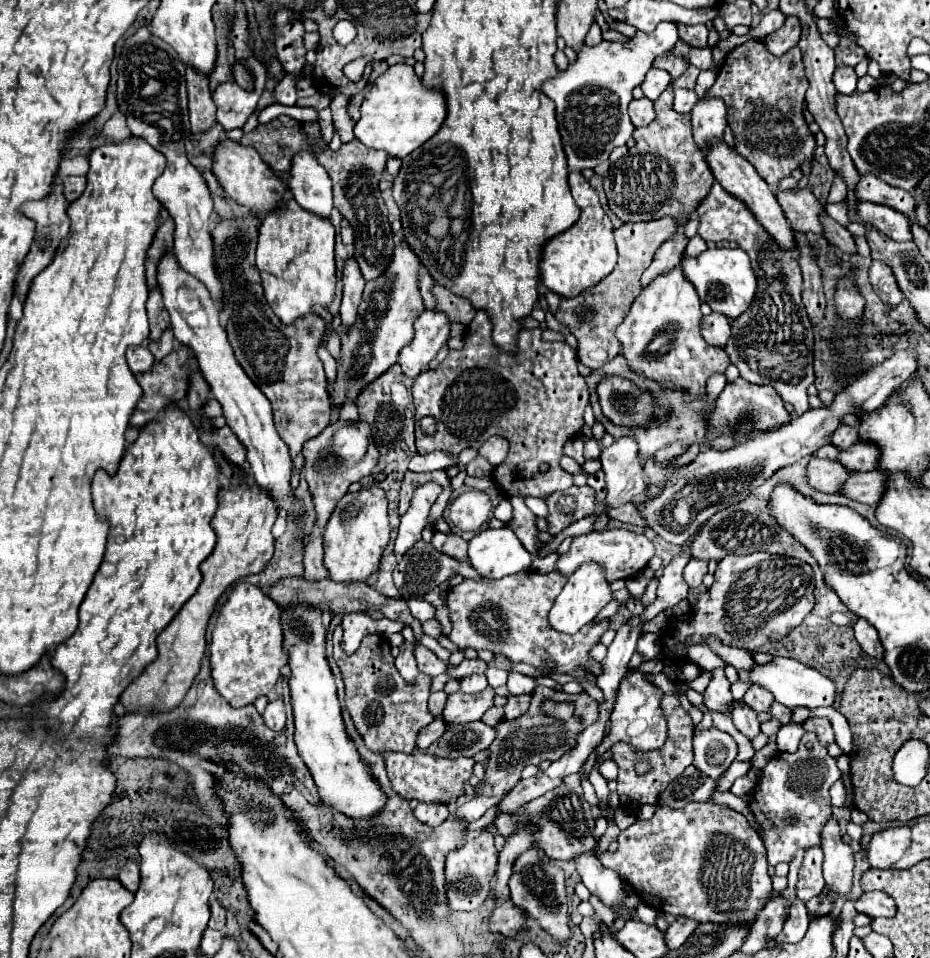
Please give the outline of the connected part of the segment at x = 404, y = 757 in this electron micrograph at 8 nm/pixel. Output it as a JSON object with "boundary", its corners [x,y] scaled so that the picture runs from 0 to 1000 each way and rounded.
{"boundary":[[[447,783],[445,787],[413,787],[417,812],[422,818],[422,825],[434,833],[434,835],[447,835],[447,837],[469,837],[469,839],[484,839],[486,835],[501,829],[501,816],[505,814],[510,806],[510,791],[477,791],[462,785]]]}

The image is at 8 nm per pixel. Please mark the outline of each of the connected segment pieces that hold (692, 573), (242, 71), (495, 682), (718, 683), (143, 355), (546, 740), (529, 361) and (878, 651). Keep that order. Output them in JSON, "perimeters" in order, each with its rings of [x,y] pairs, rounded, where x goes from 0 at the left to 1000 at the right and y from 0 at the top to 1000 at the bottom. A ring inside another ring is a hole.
{"perimeters":[[[[744,582],[738,589],[738,593],[735,593],[735,605],[740,608],[742,614],[751,614],[755,610],[757,599],[761,597],[759,591],[761,591],[761,587],[759,585],[751,585],[751,582]]],[[[254,65],[252,67],[252,71],[249,71],[249,77],[252,77],[252,84],[260,90],[260,92],[265,92],[265,94],[269,94],[271,92],[271,86],[269,86],[269,79],[265,77],[267,73],[262,71],[262,69],[258,69],[258,65]]],[[[525,697],[523,699],[523,708],[525,708],[529,718],[542,716],[544,714],[544,706],[546,706],[546,701],[542,701],[542,699],[533,699],[533,697]]],[[[768,699],[768,708],[757,722],[757,735],[761,741],[785,745],[785,735],[789,733],[785,722],[785,712],[778,706],[778,699]]],[[[142,361],[142,363],[138,363],[135,374],[138,374],[138,382],[140,382],[140,386],[144,390],[157,388],[157,386],[161,386],[166,382],[166,372],[163,372],[163,367],[157,361]]],[[[578,716],[572,724],[570,741],[555,749],[555,752],[542,752],[533,758],[533,772],[529,775],[527,791],[523,793],[523,812],[518,818],[512,820],[516,831],[540,831],[546,823],[551,823],[559,814],[559,806],[566,797],[581,797],[583,793],[596,795],[598,791],[604,791],[615,779],[619,779],[619,766],[624,762],[630,762],[637,754],[641,754],[641,737],[643,733],[637,731],[632,724],[609,724],[609,722],[596,722],[594,718]],[[596,731],[596,733],[615,733],[617,735],[617,747],[613,752],[598,752],[583,743],[583,733]]],[[[520,324],[512,326],[510,334],[503,338],[503,347],[499,353],[497,365],[484,365],[482,372],[473,378],[469,386],[454,388],[443,403],[443,415],[447,426],[447,463],[449,474],[462,474],[467,470],[477,470],[492,476],[499,468],[516,468],[527,455],[535,453],[546,459],[548,472],[546,478],[533,489],[535,501],[533,505],[544,514],[546,522],[553,528],[553,543],[546,547],[559,566],[566,570],[570,578],[576,580],[583,566],[578,566],[578,551],[574,549],[574,537],[568,532],[563,522],[568,518],[589,520],[600,511],[609,511],[615,507],[615,495],[606,493],[600,484],[604,476],[606,463],[617,457],[628,443],[628,426],[632,422],[632,403],[630,397],[619,386],[622,374],[619,365],[615,365],[606,357],[587,357],[583,355],[583,344],[559,344],[557,349],[557,370],[533,367],[529,357],[529,336],[520,328]],[[587,482],[591,484],[589,493],[581,493],[578,486]]],[[[923,645],[923,649],[918,651],[918,660],[920,660],[920,668],[923,672],[927,674],[927,678],[942,687],[942,689],[948,689],[948,683],[951,683],[951,676],[946,672],[946,666],[942,662],[942,656],[938,656],[929,645]]]]}

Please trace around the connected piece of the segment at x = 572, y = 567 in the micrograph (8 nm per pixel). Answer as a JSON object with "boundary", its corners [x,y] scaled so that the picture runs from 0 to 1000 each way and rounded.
{"boundary":[[[658,551],[658,553],[634,555],[634,557],[615,562],[613,574],[609,578],[600,580],[600,587],[598,587],[596,595],[611,603],[628,587],[641,587],[643,591],[649,591],[649,599],[652,599],[654,608],[675,605],[677,601],[682,601],[684,597],[695,593],[695,589],[701,580],[703,580],[703,568],[692,557],[684,557],[684,555],[677,555],[677,553],[671,553],[671,551]]]}

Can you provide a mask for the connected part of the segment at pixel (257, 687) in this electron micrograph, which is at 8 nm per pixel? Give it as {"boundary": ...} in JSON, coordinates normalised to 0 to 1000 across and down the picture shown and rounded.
{"boundary":[[[258,608],[247,618],[234,639],[226,670],[226,704],[237,727],[252,739],[271,735],[280,724],[288,724],[301,708],[301,697],[310,685],[303,678],[301,635],[277,614]]]}

